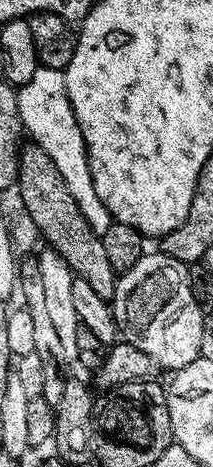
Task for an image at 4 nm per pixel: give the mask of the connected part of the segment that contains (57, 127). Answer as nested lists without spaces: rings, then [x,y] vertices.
[[[39,67],[34,77],[30,77],[30,81],[26,81],[26,85],[19,88],[16,100],[20,110],[20,125],[27,138],[29,135],[32,138],[29,140],[43,149],[50,161],[54,161],[54,169],[62,173],[62,181],[66,189],[70,189],[70,197],[74,197],[78,209],[82,209],[82,217],[86,217],[90,229],[94,229],[99,236],[104,235],[114,220],[98,197],[98,189],[94,189],[92,170],[88,164],[88,147],[70,105],[64,71]]]

